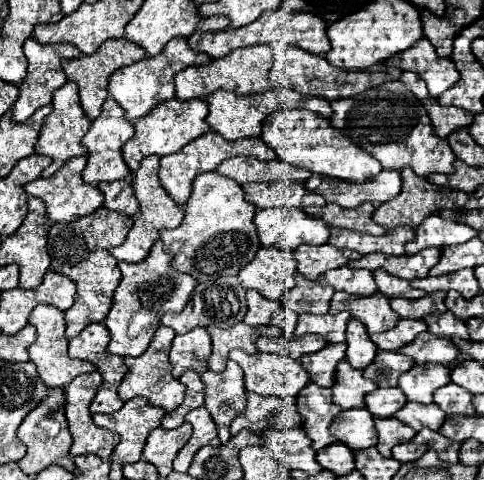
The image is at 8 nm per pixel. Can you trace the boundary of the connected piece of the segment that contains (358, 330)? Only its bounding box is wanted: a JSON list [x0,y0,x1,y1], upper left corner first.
[346,318,378,370]

